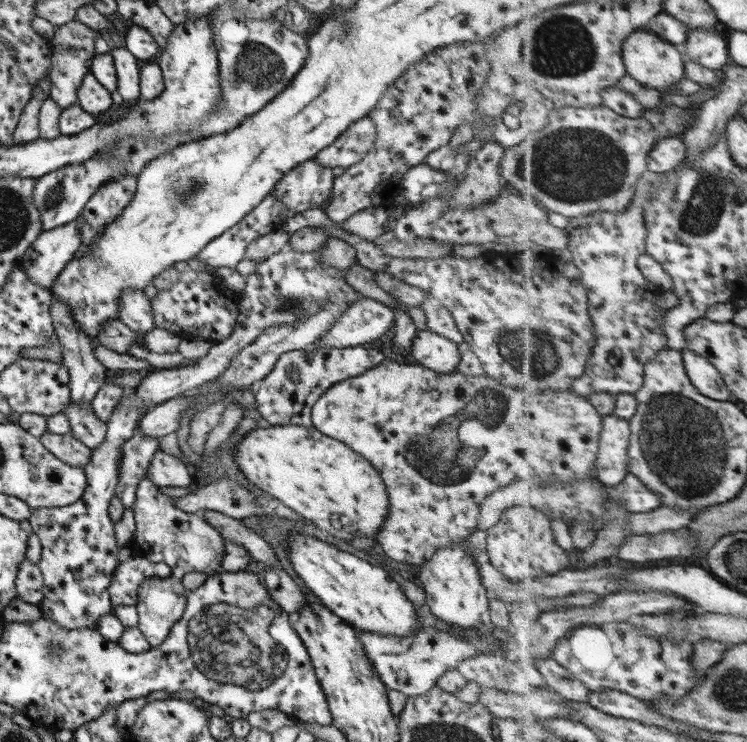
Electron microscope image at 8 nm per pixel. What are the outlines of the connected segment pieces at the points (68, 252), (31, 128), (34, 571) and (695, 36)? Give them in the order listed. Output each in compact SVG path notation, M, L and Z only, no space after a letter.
M76 220L41 231L20 256L20 267L33 284L49 289L79 245L80 226Z
M45 73L43 74L43 79L32 90L31 98L27 101L19 115L16 127L10 136L10 142L13 145L25 144L39 138L40 104L43 102L43 99L48 98L49 87L49 77Z
M24 558L19 563L16 579L14 580L15 598L27 604L39 604L42 599L42 574L38 563L30 563Z
M696 28L690 31L685 42L684 58L695 60L695 63L711 70L723 68L731 57L726 34L724 31L706 28Z

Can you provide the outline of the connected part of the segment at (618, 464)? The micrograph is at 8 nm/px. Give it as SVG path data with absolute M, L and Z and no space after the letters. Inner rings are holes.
M615 415L604 418L602 443L595 472L605 486L621 485L628 476L631 443L631 424Z

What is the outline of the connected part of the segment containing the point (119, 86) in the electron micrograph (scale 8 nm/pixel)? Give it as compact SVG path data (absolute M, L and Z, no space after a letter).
M125 48L113 49L109 53L116 73L116 90L119 96L124 103L139 100L139 61Z

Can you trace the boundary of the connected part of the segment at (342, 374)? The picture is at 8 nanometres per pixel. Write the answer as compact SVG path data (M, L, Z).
M359 346L349 348L325 348L305 351L304 349L283 352L273 368L254 385L255 408L261 415L261 422L271 425L296 425L312 427L310 410L315 401L332 384L377 366L384 359L377 349Z

